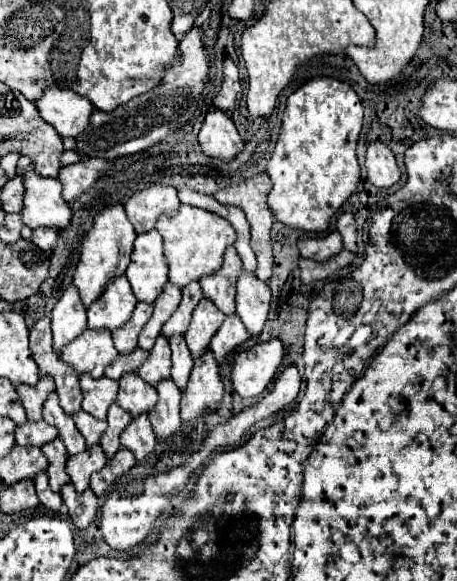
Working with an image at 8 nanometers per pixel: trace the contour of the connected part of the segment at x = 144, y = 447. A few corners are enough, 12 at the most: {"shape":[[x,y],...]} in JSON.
{"shape":[[147,415],[133,419],[121,445],[137,461],[149,457],[157,439]]}

